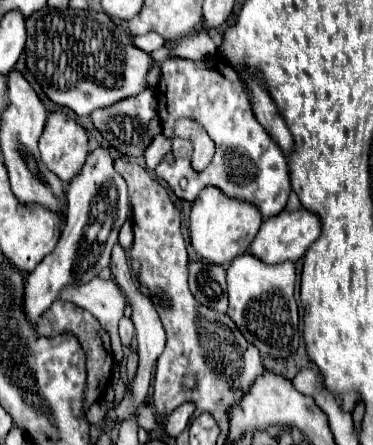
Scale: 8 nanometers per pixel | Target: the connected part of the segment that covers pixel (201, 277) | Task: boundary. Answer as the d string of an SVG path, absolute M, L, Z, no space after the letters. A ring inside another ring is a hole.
M188 262L188 286L192 296L216 310L226 312L228 308L228 294L226 294L226 272L222 266L204 264L204 262Z

